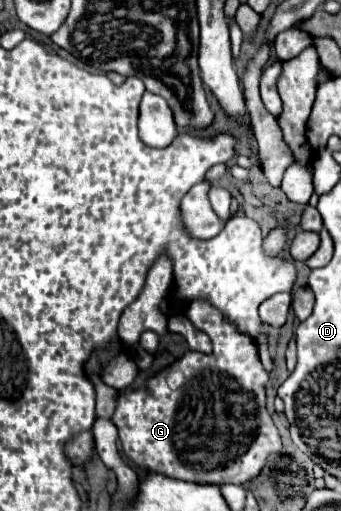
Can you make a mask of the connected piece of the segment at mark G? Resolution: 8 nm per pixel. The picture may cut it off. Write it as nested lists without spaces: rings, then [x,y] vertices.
[[[192,302],[186,316],[198,330],[210,336],[214,344],[212,354],[206,356],[198,352],[186,352],[176,362],[176,368],[184,372],[184,384],[176,390],[170,390],[166,384],[166,372],[160,372],[148,380],[146,390],[134,390],[126,396],[120,396],[112,422],[118,428],[124,454],[140,470],[156,474],[160,472],[164,476],[182,478],[196,484],[246,484],[260,474],[270,454],[282,450],[278,428],[266,410],[264,388],[268,374],[258,360],[254,340],[228,324],[226,318],[208,302]]]

